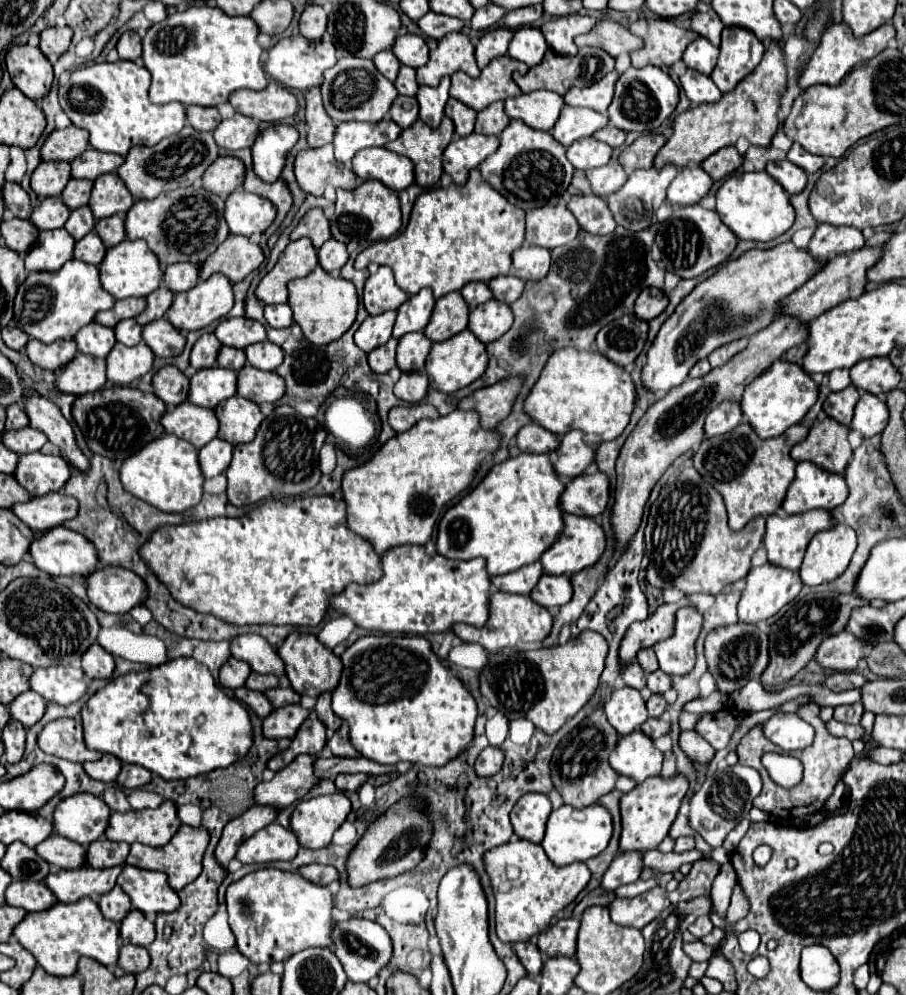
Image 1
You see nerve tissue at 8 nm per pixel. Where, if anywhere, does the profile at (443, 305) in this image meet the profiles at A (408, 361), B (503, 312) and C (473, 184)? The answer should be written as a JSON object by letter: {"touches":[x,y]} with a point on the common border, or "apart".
{"A":{"touches":[427,336]},"B":{"touches":[468,318]},"C":{"touches":[447,293]}}

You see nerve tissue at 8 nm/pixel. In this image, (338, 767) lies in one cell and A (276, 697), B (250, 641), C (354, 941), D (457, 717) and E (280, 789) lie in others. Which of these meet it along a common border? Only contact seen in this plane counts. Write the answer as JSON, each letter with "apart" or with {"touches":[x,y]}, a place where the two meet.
{"A":"apart","B":"apart","C":"apart","D":{"touches":[375,761]},"E":{"touches":[313,771]}}

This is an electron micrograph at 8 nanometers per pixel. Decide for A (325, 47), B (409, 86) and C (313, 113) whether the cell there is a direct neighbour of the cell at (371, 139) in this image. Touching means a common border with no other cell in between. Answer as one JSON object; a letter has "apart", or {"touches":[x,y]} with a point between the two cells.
{"A":"apart","B":"apart","C":{"touches":[334,133]}}

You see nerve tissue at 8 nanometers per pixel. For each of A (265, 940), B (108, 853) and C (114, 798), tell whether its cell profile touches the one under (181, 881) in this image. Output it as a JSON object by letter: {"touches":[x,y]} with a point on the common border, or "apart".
{"A":"apart","B":{"touches":[128,852]},"C":"apart"}

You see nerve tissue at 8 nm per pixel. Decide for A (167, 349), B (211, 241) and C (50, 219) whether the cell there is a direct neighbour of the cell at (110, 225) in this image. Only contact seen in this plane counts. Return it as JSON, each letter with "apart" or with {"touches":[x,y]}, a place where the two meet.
{"A":"apart","B":{"touches":[124,227]},"C":"apart"}

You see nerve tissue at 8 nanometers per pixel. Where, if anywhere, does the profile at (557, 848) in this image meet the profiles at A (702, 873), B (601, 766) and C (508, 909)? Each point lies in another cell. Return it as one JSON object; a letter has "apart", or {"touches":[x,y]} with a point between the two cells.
{"A":"apart","B":{"touches":[580,808]},"C":{"touches":[556,864]}}

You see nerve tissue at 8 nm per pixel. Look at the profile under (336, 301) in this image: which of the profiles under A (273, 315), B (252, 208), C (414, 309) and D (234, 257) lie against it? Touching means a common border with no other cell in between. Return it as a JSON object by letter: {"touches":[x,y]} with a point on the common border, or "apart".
{"A":{"touches":[291,311]},"B":"apart","C":"apart","D":"apart"}

